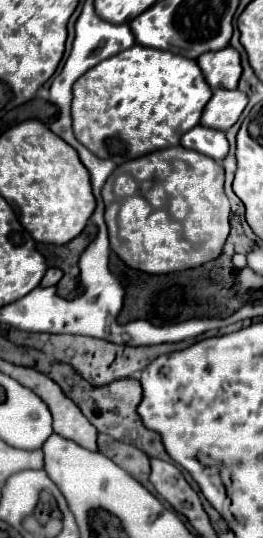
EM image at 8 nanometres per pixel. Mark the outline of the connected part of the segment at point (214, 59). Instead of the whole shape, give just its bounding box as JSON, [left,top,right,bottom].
[197,47,241,89]

